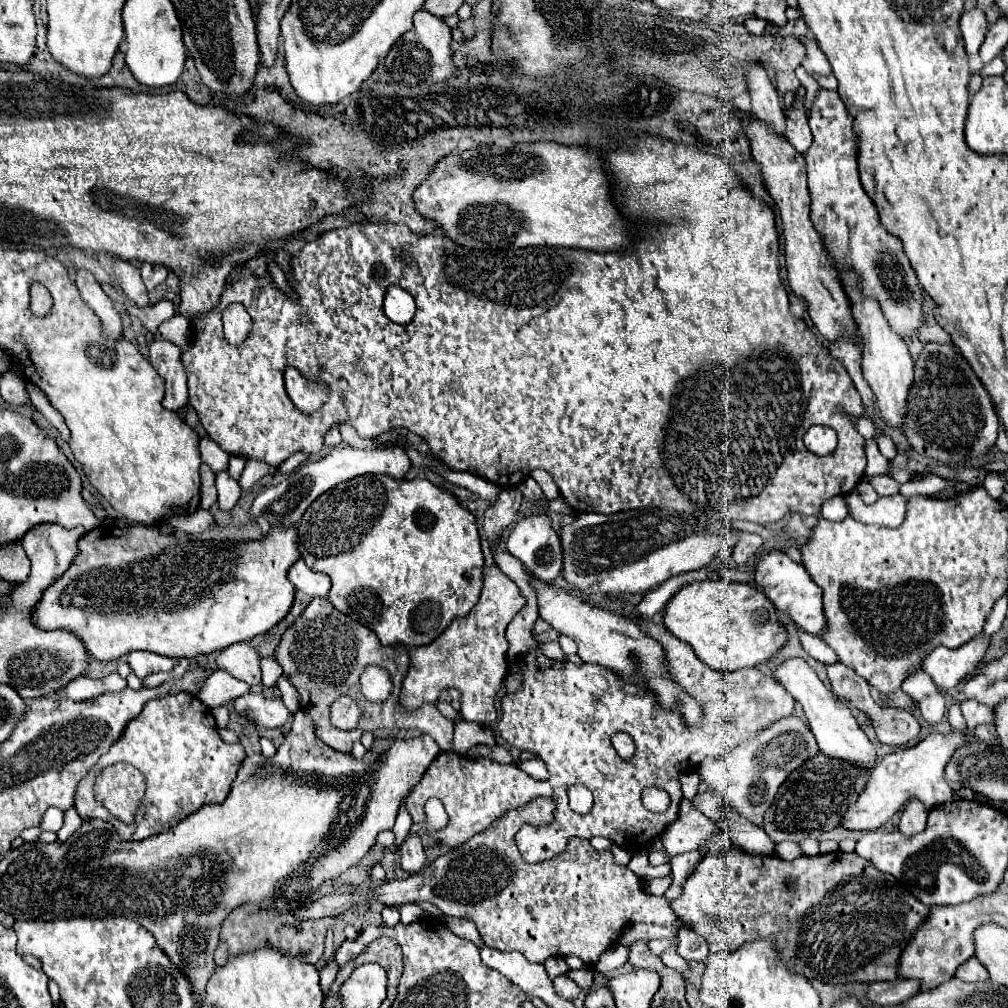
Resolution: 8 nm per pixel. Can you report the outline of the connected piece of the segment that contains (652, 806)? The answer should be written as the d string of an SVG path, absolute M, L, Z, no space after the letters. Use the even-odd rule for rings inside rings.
M646 789L642 795L642 801L644 801L644 807L654 813L666 811L666 807L670 803L670 799L666 797L666 793L662 789Z

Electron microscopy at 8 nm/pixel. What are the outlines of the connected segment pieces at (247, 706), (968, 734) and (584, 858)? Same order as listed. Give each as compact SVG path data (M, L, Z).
M246 693L244 697L234 699L232 709L238 715L248 717L256 729L282 727L290 717L290 711L282 703L282 699L264 699L260 693Z
M968 699L960 701L960 709L962 709L962 717L966 721L968 731L950 731L946 735L944 733L930 733L918 745L900 749L896 753L890 753L890 755L882 757L876 763L876 767L872 769L872 775L870 775L870 779L866 783L866 789L858 797L858 803L854 807L850 807L850 811L842 819L842 825L846 829L858 829L858 831L878 829L900 807L910 803L914 797L918 801L922 801L928 811L934 809L936 805L952 801L952 789L944 779L946 763L956 753L956 749L962 749L968 743L972 743L972 737L974 737L974 731L976 731L978 725L990 723L994 719L992 717L992 709L986 707L986 705L980 705L976 701L968 701Z
M528 805L516 811L508 811L498 819L494 825L490 825L486 831L474 835L460 847L448 851L446 855L438 857L426 871L426 875L410 875L408 879L400 881L386 881L382 885L372 885L366 891L360 893L342 893L342 895L324 895L310 907L294 911L296 917L314 919L314 917L336 917L346 913L348 909L354 909L358 905L370 907L370 903L380 901L384 907L400 907L414 901L428 901L436 905L446 917L460 917L470 919L476 923L478 933L484 941L484 945L494 947L498 951L518 951L532 963L542 963L548 957L566 957L576 955L586 965L596 963L598 957L610 949L622 933L622 927L626 923L642 921L642 923L656 923L662 927L678 927L678 917L674 915L670 901L666 897L656 897L648 893L640 881L628 867L620 867L614 863L610 851L594 851L590 841L584 839L570 839L566 845L566 851L556 855L550 861L530 865L522 859L520 851L516 849L514 835L520 829L520 811L528 811Z

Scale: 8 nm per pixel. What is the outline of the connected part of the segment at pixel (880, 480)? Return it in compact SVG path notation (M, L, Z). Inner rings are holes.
M872 475L872 477L864 477L864 481L868 481L868 483L872 483L872 487L876 489L876 493L880 495L880 497L884 497L884 495L894 495L894 493L898 493L898 483L896 481L892 481L888 475Z

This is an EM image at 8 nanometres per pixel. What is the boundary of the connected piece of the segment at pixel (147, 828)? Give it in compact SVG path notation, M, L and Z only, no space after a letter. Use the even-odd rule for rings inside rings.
M184 691L176 695L164 695L146 703L142 713L126 725L122 737L106 755L98 759L86 779L78 783L74 807L80 817L98 817L110 821L124 841L142 841L176 827L184 817L192 815L202 805L222 803L230 793L230 785L242 759L242 745L226 745L220 739L210 709L194 699L194 695ZM120 761L134 765L146 777L146 795L132 825L122 823L110 811L106 811L106 807L96 801L94 793L94 781L102 769L108 767L108 763Z

